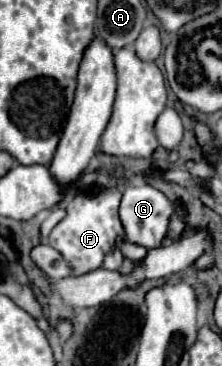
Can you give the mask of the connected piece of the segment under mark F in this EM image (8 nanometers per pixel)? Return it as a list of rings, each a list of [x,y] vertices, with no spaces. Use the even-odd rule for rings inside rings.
[[[111,186],[111,190],[103,190],[103,194],[95,194],[95,198],[87,198],[87,194],[75,194],[65,202],[65,218],[51,230],[49,244],[61,252],[65,262],[71,266],[73,274],[87,274],[91,270],[101,268],[107,252],[115,250],[125,240],[125,230],[119,218],[119,202],[123,198],[121,188]]]

